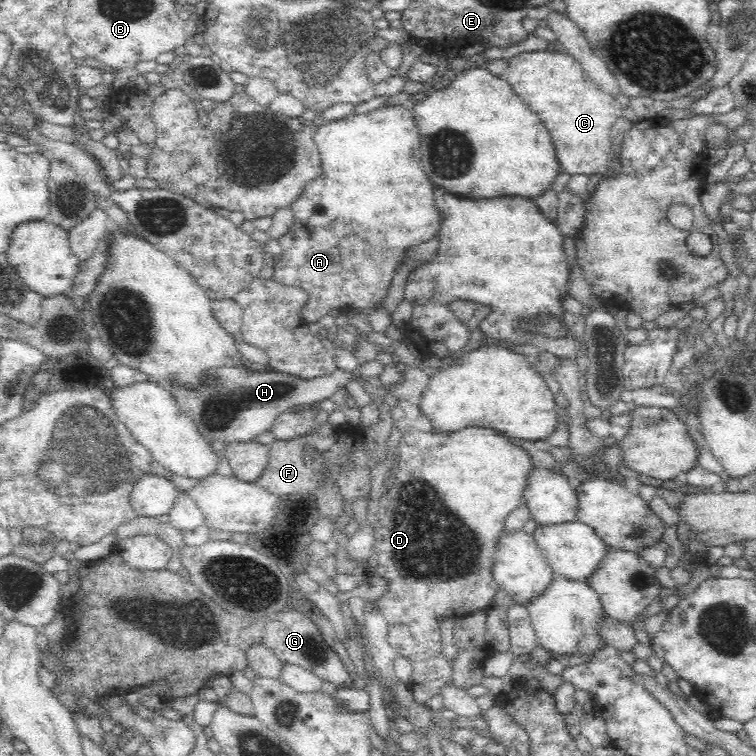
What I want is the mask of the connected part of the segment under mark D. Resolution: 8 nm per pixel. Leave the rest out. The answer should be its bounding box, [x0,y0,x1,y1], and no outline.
[362,427,534,704]

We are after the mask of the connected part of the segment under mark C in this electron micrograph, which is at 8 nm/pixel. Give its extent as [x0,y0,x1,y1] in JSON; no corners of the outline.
[501,52,622,174]

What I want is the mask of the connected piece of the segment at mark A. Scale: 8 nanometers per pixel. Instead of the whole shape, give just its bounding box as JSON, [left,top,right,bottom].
[271,104,441,323]

